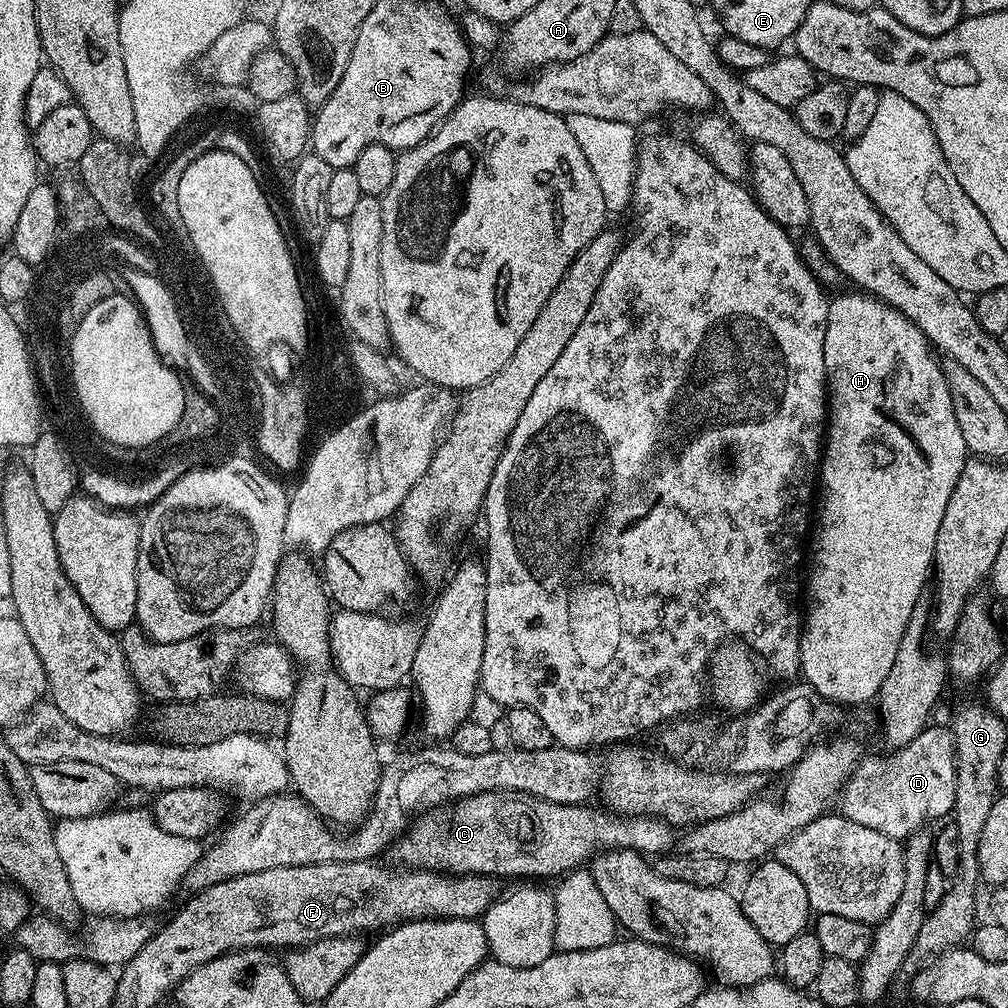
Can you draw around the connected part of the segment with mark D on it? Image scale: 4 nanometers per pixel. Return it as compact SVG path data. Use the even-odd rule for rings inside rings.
M929 726L923 732L918 734L918 738L914 738L914 742L910 742L902 748L897 748L891 753L892 756L887 760L884 756L868 756L865 755L857 764L856 769L850 774L850 778L845 781L843 788L838 793L839 815L845 816L850 822L858 822L858 826L870 826L870 830L878 830L878 834L886 834L886 838L894 838L901 842L907 841L909 836L913 836L915 832L921 831L925 827L927 820L943 821L949 815L954 806L954 798L956 797L956 743L952 737L951 727L935 728Z

